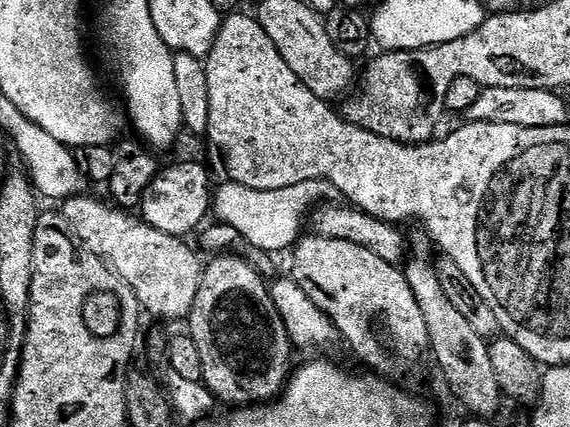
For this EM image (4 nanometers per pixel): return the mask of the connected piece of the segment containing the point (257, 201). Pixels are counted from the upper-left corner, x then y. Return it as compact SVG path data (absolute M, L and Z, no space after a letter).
M325 180L299 182L283 190L251 190L232 182L222 183L222 188L212 193L211 212L220 223L239 231L244 243L272 254L292 249L302 235L301 223L306 223L314 206L334 199L333 188Z

